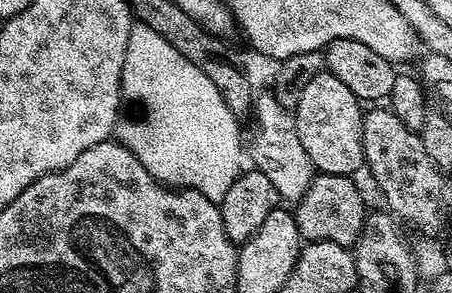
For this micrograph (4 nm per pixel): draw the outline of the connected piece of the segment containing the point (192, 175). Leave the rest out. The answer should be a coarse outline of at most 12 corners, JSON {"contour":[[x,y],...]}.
{"contour":[[136,24],[115,141],[163,186],[219,204],[238,116],[154,28]]}

